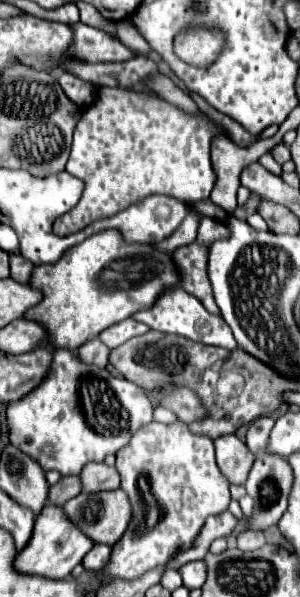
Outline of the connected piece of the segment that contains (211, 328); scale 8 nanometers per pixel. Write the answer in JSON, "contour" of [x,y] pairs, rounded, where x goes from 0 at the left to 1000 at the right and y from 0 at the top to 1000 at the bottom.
{"contour":[[[597,479],[563,482],[557,489],[543,489],[517,503],[517,509],[503,516],[470,519],[470,523],[450,523],[437,533],[457,536],[457,539],[490,543],[510,553],[557,556],[557,559],[597,559],[597,563],[617,563],[617,566],[650,570],[650,573],[670,573],[670,576],[710,576],[710,580],[737,580],[737,583],[757,583],[757,586],[783,586],[790,583],[790,573],[777,570],[770,549],[737,536],[737,529],[697,526],[650,496],[630,496]]]}

